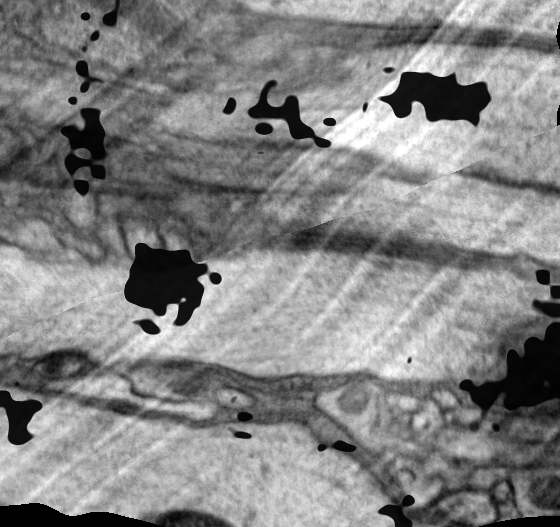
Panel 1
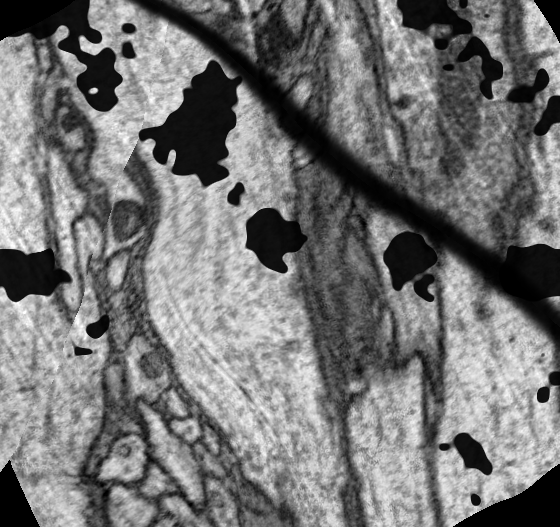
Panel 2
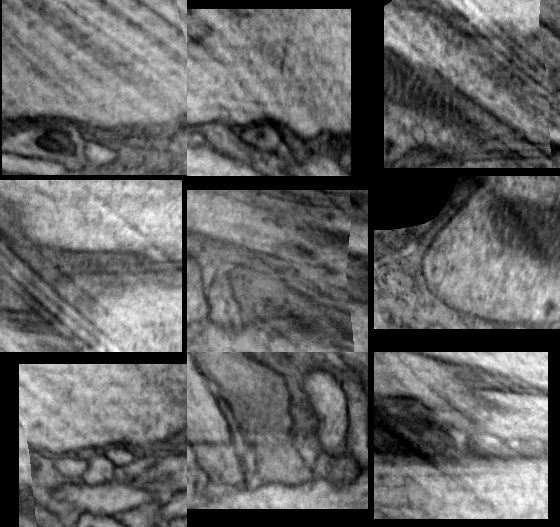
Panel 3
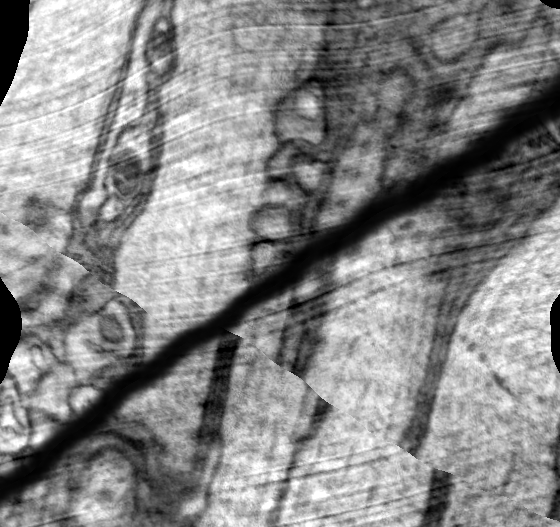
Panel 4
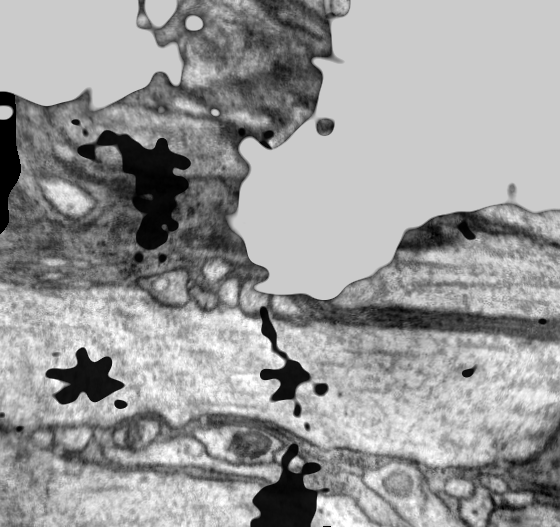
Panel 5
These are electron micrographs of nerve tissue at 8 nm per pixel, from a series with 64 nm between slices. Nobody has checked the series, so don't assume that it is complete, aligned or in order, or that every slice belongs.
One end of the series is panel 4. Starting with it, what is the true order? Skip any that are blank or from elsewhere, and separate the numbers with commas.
4, 5, 1, 2, 3

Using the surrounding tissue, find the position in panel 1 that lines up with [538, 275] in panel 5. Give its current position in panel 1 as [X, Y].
[424, 203]

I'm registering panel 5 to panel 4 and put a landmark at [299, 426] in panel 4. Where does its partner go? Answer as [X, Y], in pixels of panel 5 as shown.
[509, 243]

